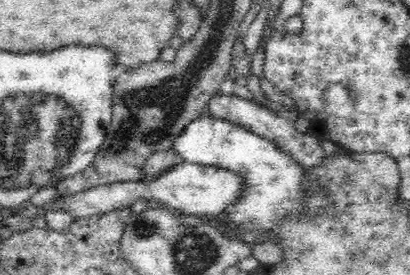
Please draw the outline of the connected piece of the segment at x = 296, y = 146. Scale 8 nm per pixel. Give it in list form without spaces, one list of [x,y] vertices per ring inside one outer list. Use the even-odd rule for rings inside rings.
[[[217,93],[208,103],[206,112],[215,118],[245,125],[245,127],[249,128],[249,131],[261,133],[261,135],[273,139],[281,149],[287,149],[287,151],[289,151],[289,153],[291,153],[291,155],[293,155],[301,165],[307,166],[308,168],[323,166],[325,160],[327,160],[327,152],[325,152],[325,148],[321,146],[321,142],[319,142],[319,138],[314,134],[314,132],[303,132],[303,134],[297,132],[293,127],[293,121],[283,118],[274,110],[261,106],[253,101],[239,98],[233,94],[227,95]]]

